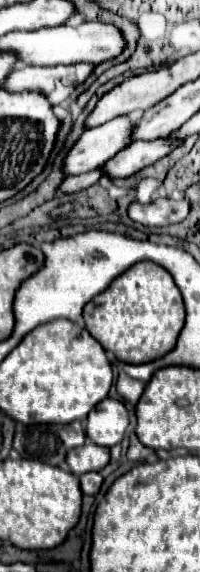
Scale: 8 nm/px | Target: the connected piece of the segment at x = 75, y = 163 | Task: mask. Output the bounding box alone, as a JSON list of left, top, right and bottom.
[62,116,134,176]

